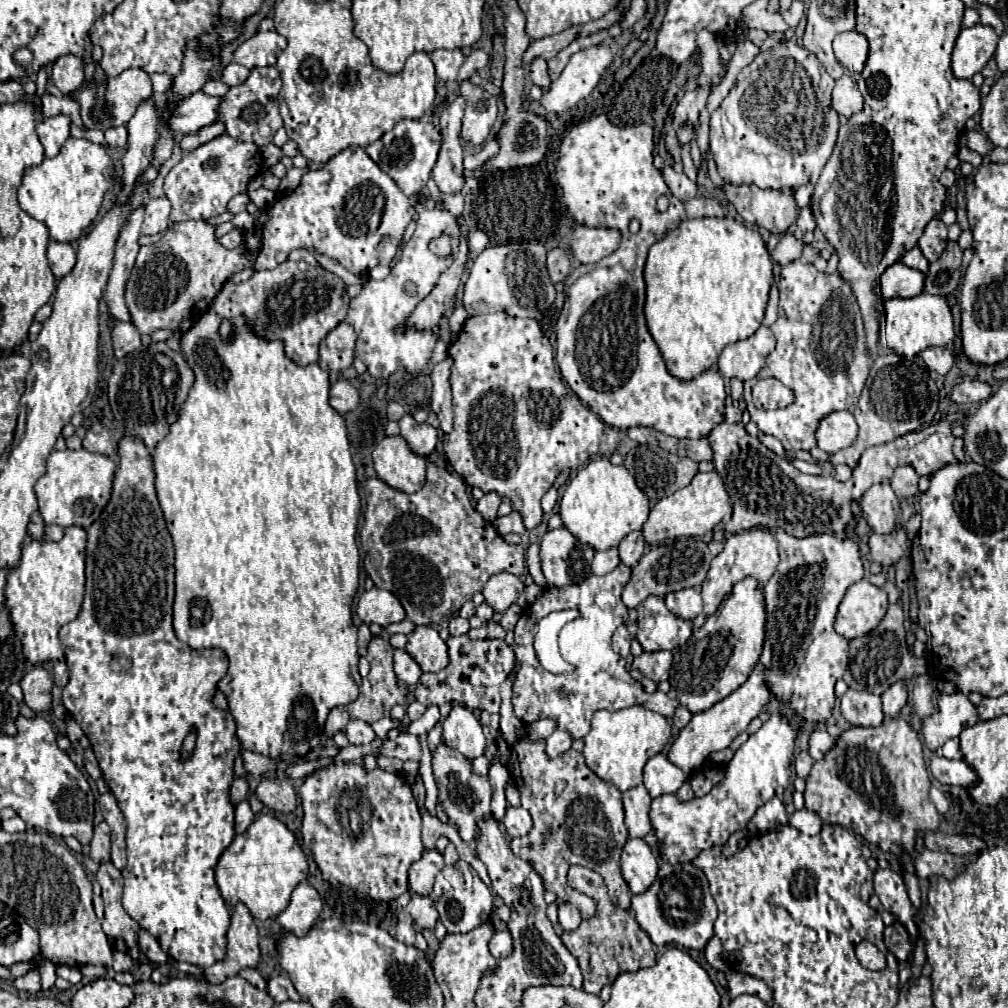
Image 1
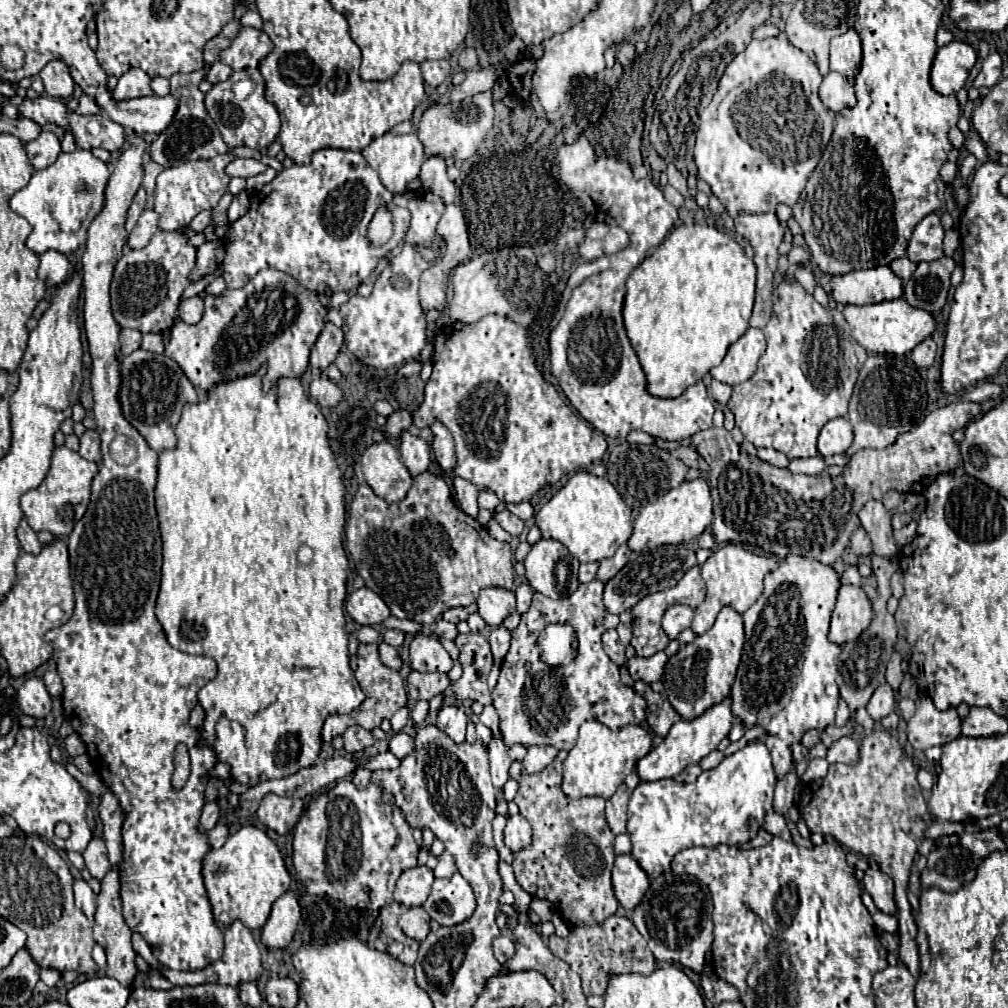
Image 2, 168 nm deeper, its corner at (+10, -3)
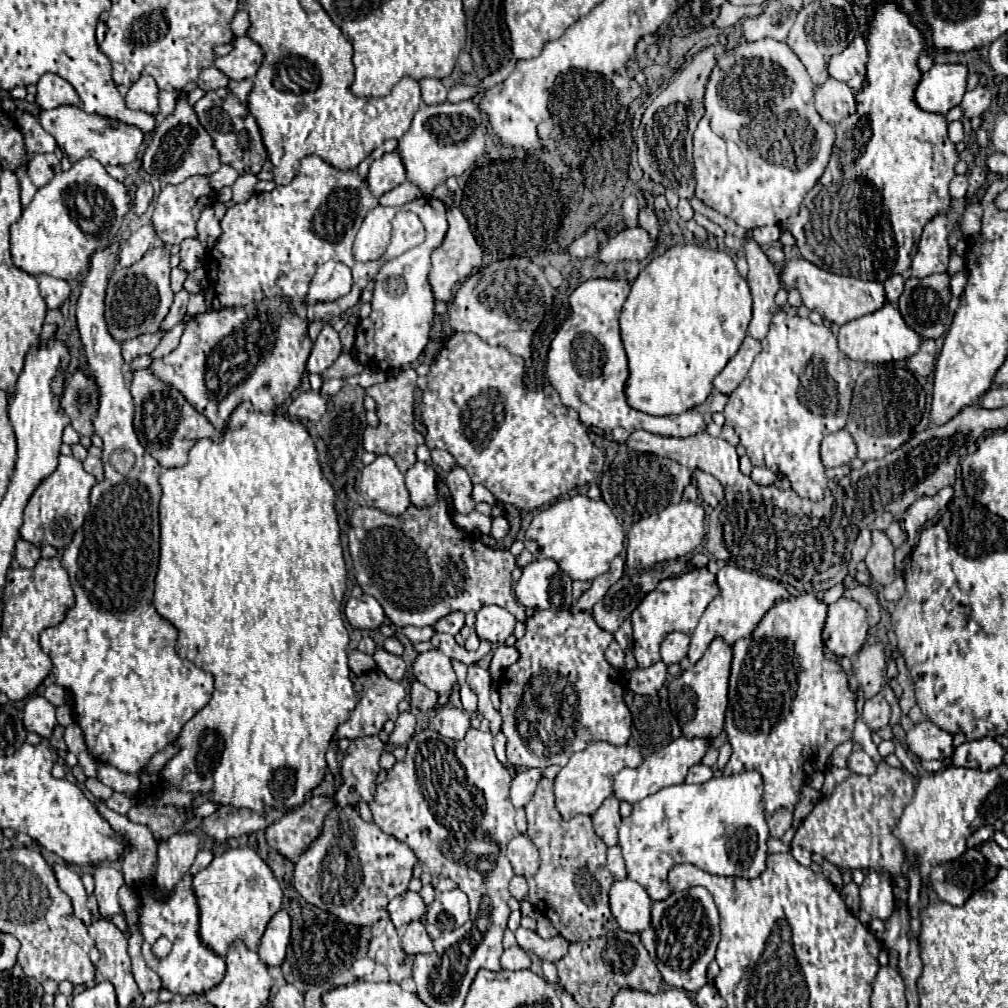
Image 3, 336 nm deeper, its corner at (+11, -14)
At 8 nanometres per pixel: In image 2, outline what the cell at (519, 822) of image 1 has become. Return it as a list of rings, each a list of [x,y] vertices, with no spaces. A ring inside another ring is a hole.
[[[514,815],[508,819],[504,829],[504,843],[516,853],[524,847],[528,847],[532,841],[532,829],[530,823],[522,815]]]

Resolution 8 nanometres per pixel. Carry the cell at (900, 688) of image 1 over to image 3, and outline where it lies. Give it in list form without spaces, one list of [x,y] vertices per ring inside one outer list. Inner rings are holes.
[[[877,694],[865,702],[861,718],[871,730],[881,730],[889,724],[889,716],[891,716],[891,708],[887,700],[883,698],[883,694]]]

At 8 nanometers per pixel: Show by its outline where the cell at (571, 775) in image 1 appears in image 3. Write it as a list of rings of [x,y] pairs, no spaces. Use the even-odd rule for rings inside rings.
[[[543,778],[535,790],[533,800],[525,806],[527,836],[539,850],[541,866],[535,876],[527,878],[527,900],[537,912],[547,916],[557,932],[569,942],[583,942],[599,938],[613,928],[613,914],[609,910],[609,888],[613,876],[605,862],[607,846],[593,832],[591,816],[577,814],[563,820],[553,802],[553,780]]]

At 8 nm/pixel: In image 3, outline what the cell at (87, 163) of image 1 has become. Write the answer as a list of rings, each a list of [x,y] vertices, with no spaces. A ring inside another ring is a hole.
[[[85,158],[67,172],[59,172],[49,184],[39,188],[21,218],[11,226],[11,256],[17,268],[37,276],[49,274],[71,280],[89,266],[89,256],[97,248],[109,246],[119,234],[131,198],[127,188],[111,178],[105,168]]]

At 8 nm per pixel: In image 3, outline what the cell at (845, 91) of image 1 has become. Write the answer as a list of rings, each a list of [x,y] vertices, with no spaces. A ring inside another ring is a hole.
[[[827,78],[827,82],[815,90],[815,106],[825,122],[837,124],[855,112],[855,96],[845,82]]]

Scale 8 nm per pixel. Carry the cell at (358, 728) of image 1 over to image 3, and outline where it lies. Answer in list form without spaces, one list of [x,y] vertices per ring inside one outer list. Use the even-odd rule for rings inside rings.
[[[379,736],[357,738],[349,744],[341,764],[343,786],[331,796],[339,806],[355,806],[359,800],[371,802],[383,748],[385,744],[379,740]]]

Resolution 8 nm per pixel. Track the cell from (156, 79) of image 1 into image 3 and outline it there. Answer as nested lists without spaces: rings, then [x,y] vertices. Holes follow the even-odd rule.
[[[167,90],[159,92],[159,110],[163,116],[169,116],[175,110],[175,102],[177,102],[175,92],[167,92]]]

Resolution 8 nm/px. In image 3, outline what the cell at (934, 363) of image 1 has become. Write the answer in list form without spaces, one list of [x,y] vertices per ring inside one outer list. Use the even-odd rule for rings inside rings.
[[[923,340],[919,352],[907,360],[907,368],[919,376],[929,376],[935,368],[935,358],[937,358],[935,340]]]

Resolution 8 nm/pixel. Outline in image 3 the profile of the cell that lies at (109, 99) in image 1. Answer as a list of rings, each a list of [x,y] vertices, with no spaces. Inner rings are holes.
[[[141,76],[125,94],[125,106],[131,110],[143,110],[149,112],[153,116],[159,114],[159,106],[157,106],[157,94],[159,88],[155,84],[155,80],[151,76]]]

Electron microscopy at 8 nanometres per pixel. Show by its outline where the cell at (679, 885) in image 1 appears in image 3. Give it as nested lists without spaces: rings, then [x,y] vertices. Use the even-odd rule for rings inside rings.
[[[695,886],[687,892],[673,892],[669,898],[653,902],[651,926],[639,936],[669,986],[697,992],[707,982],[707,966],[715,958],[719,942],[719,914],[713,896],[703,886]]]

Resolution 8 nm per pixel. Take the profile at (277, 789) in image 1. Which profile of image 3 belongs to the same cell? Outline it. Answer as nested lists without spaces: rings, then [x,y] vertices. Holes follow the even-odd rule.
[[[327,796],[307,798],[301,806],[265,828],[267,844],[291,862],[297,862],[299,854],[319,836],[323,818],[331,808],[333,802]]]

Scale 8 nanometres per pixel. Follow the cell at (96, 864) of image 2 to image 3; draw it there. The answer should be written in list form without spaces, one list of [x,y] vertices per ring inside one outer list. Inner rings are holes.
[[[95,866],[93,880],[95,880],[95,896],[99,902],[99,912],[105,918],[119,914],[121,908],[117,902],[117,890],[125,884],[121,872],[109,866]]]

